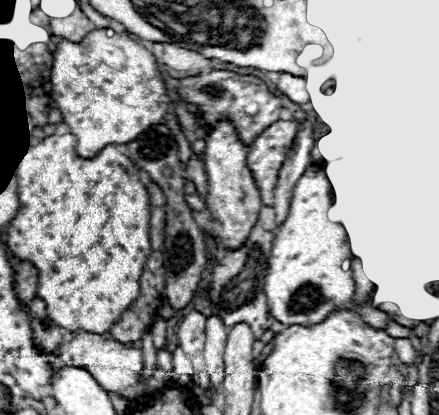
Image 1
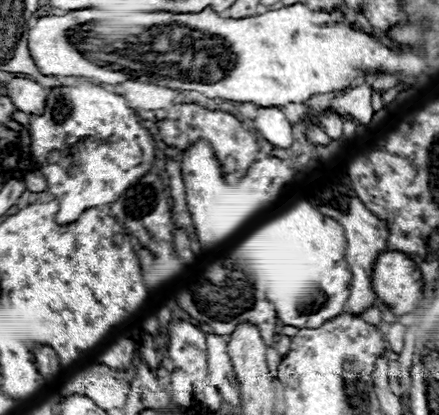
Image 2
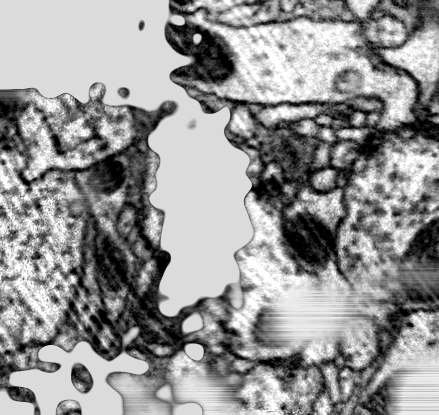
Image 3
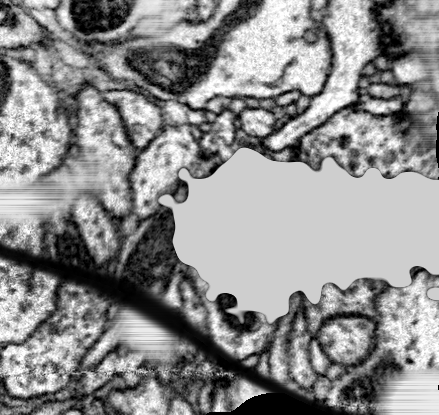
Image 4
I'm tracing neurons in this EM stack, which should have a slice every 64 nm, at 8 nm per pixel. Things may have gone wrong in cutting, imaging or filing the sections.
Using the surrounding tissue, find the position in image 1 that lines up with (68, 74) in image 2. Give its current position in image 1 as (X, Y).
(112, 14)

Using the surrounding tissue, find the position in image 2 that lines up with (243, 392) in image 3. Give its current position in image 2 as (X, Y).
(296, 358)

